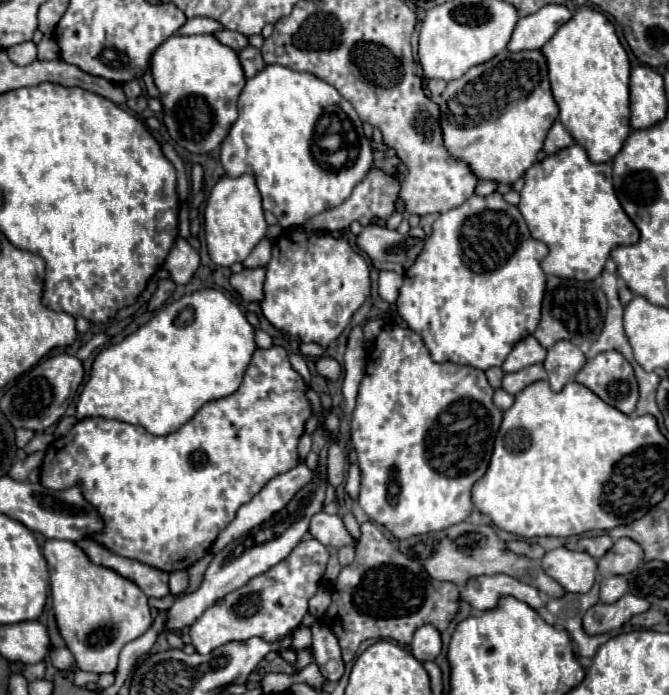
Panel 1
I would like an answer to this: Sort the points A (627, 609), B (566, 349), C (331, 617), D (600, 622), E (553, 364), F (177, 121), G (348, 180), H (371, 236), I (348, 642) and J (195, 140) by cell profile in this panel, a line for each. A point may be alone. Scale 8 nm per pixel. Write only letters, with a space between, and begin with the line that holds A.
A D
B E
C I
F J
G
H

